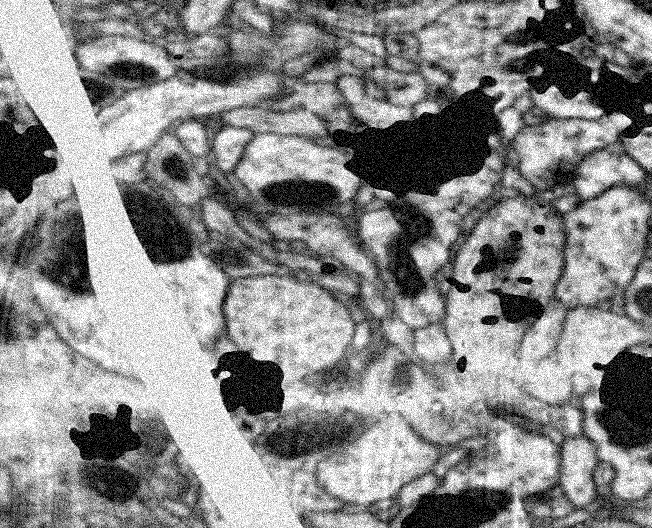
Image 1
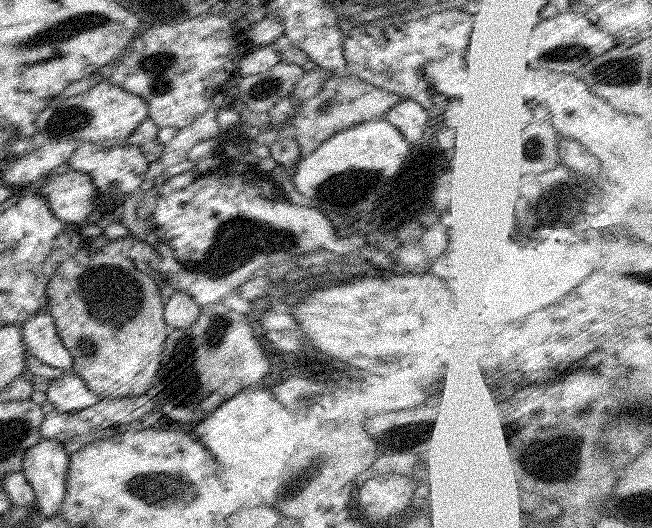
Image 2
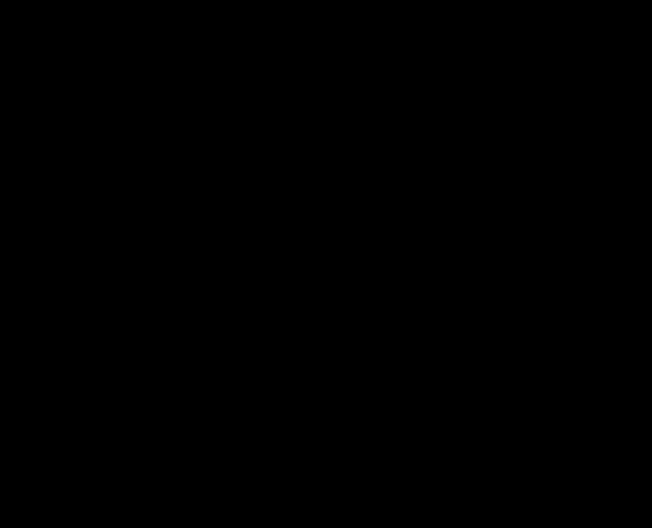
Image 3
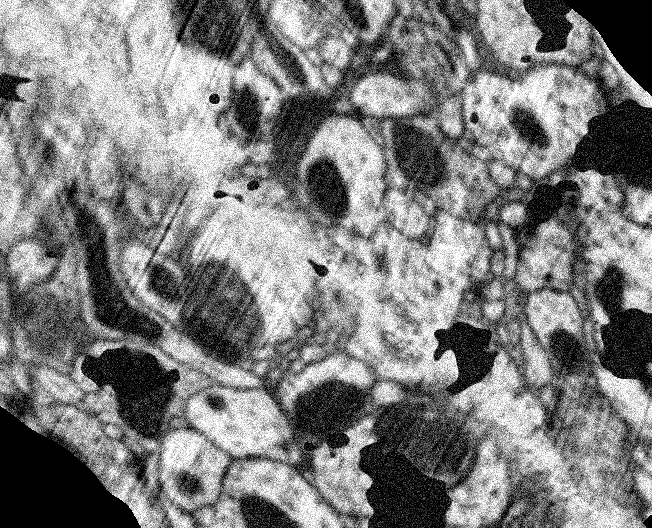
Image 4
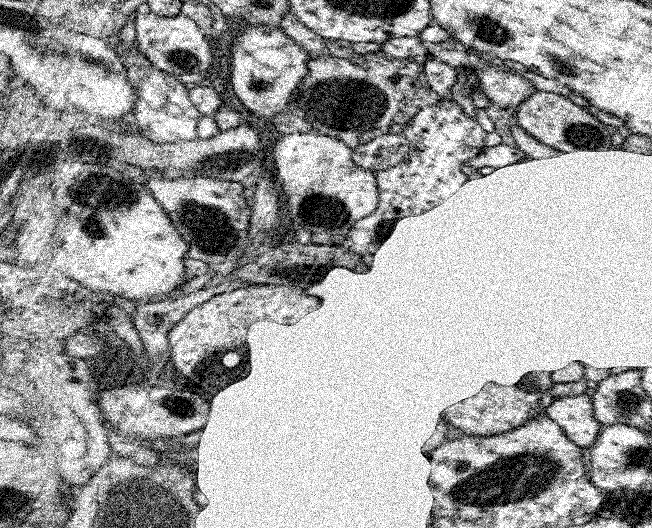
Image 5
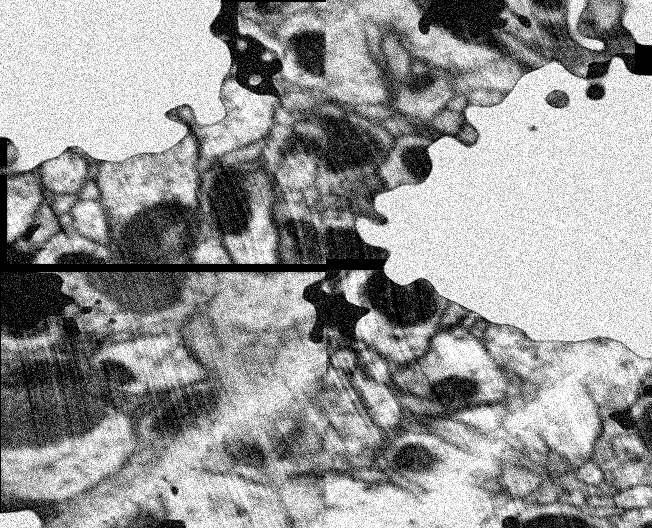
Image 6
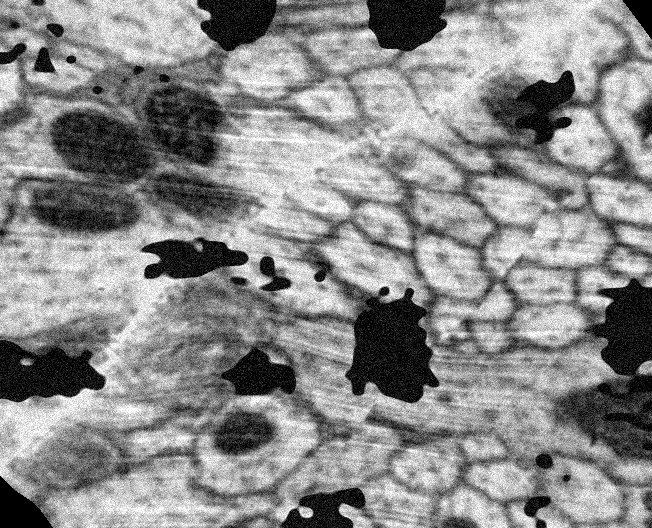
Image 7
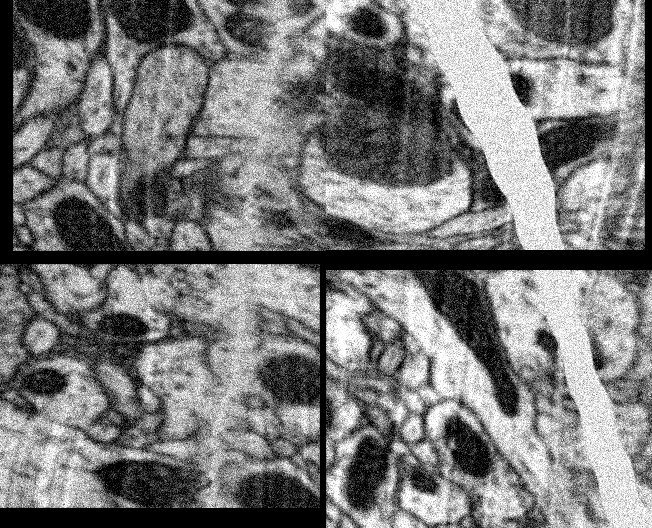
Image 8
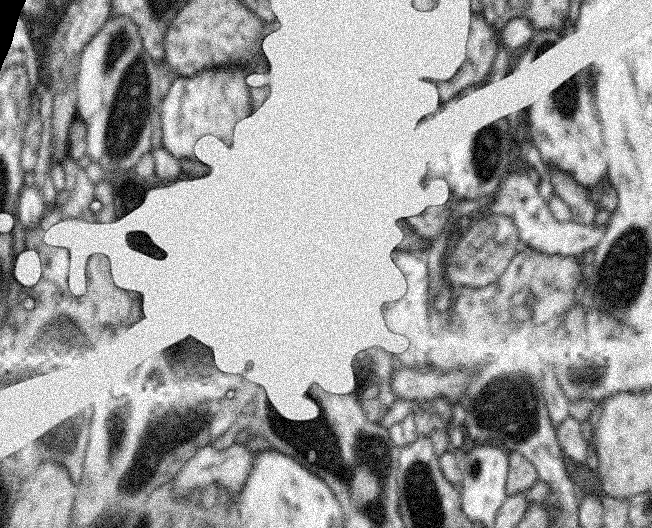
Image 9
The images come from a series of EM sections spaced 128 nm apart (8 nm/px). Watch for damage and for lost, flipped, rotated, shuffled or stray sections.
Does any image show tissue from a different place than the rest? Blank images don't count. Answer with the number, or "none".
7

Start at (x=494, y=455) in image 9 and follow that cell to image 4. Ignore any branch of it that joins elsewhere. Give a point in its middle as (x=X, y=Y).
(x=365, y=7)

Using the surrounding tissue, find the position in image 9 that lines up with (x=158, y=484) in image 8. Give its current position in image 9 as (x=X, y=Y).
(x=628, y=254)

